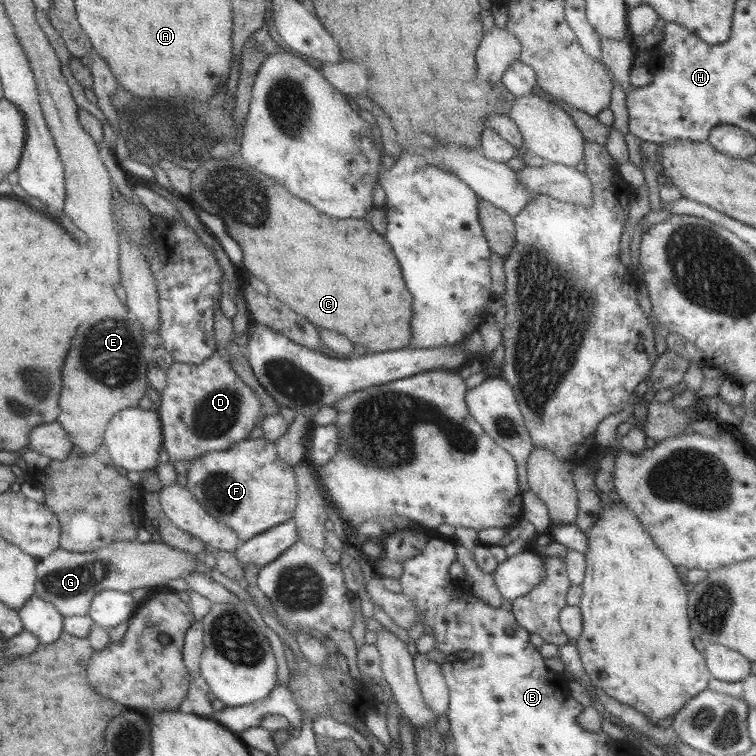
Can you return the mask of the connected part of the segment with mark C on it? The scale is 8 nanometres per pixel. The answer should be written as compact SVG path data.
M232 155L228 158L212 159L203 162L197 169L190 171L191 191L186 196L186 200L191 205L197 205L199 210L215 215L223 221L224 230L226 233L240 246L242 252L242 266L247 270L249 275L256 276L260 282L263 282L268 289L268 293L277 300L287 305L295 314L303 316L311 324L319 326L319 328L327 328L343 334L349 342L363 346L369 353L385 352L387 350L397 350L397 348L409 347L411 342L411 327L409 327L409 320L411 320L411 294L407 291L403 281L402 270L400 269L398 260L391 250L384 235L379 234L371 226L371 223L364 219L342 219L332 218L326 216L316 210L309 203L291 196L285 188L279 184L271 181L271 178L260 174L255 168L250 168L238 156Z

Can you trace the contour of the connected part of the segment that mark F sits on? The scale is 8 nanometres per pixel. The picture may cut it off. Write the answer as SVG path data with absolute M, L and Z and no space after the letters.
M261 437L243 439L225 450L211 450L186 464L185 488L211 517L233 529L240 542L291 519L297 502L297 487L292 467L277 458L275 442Z

